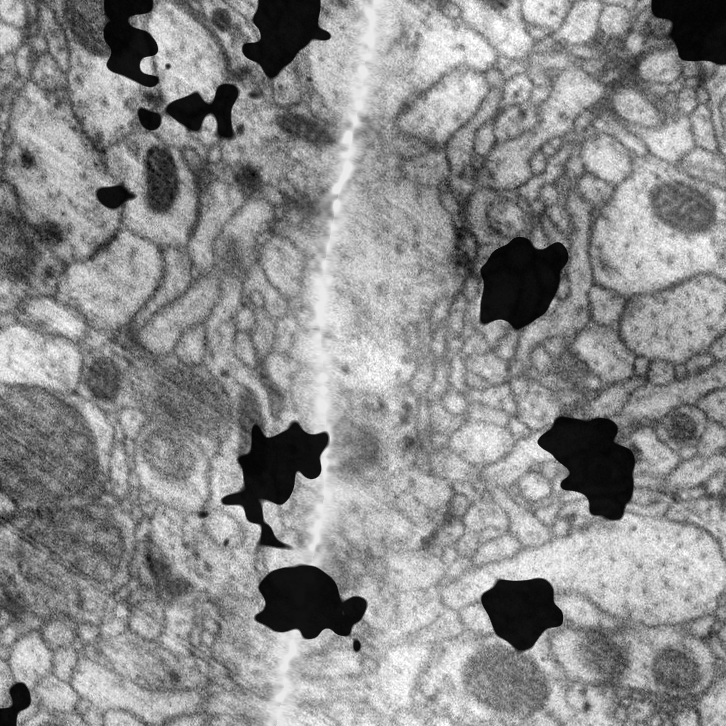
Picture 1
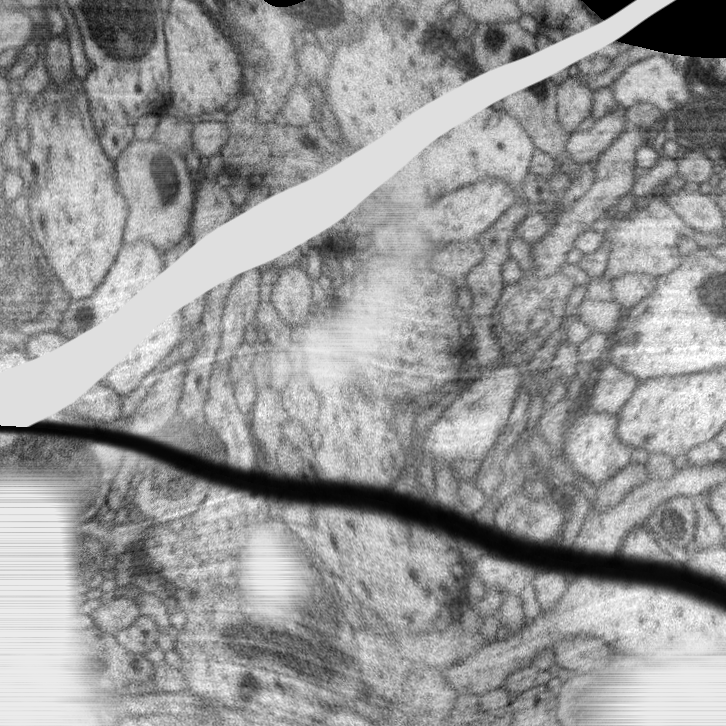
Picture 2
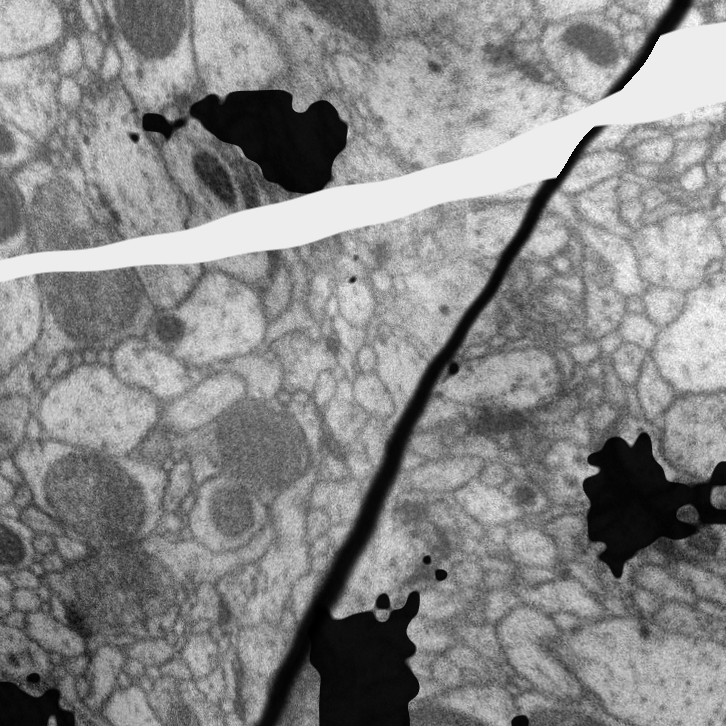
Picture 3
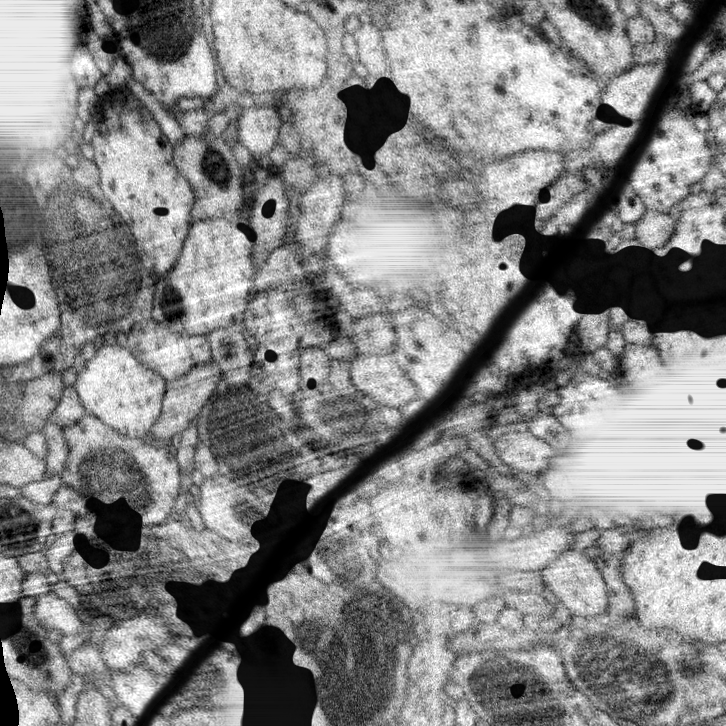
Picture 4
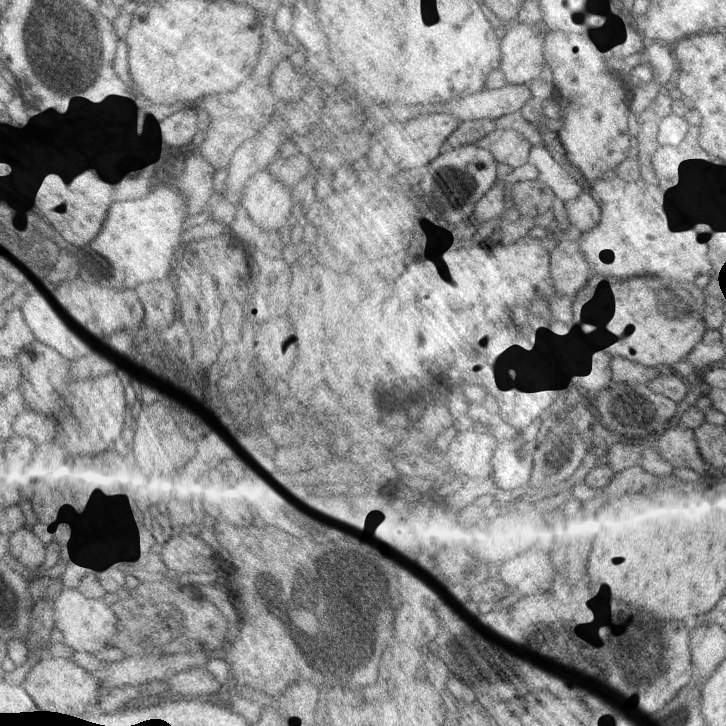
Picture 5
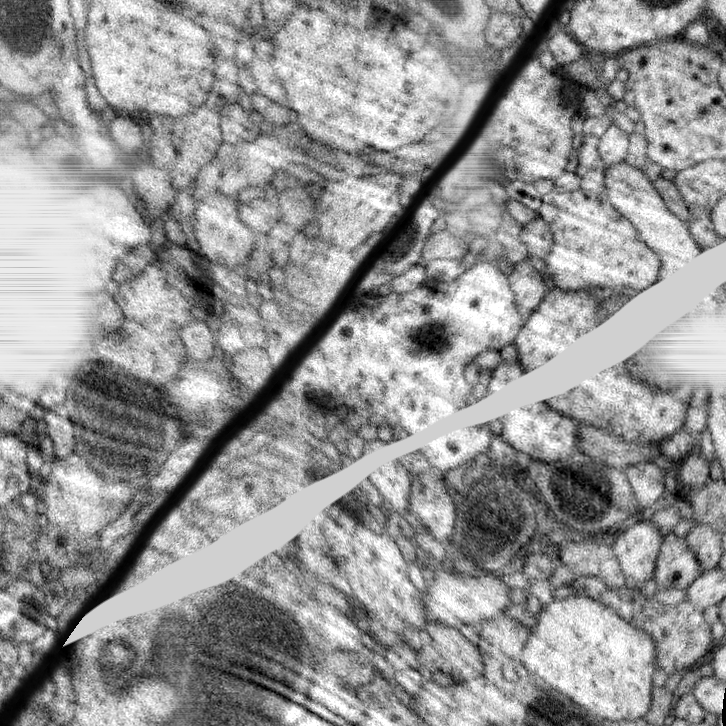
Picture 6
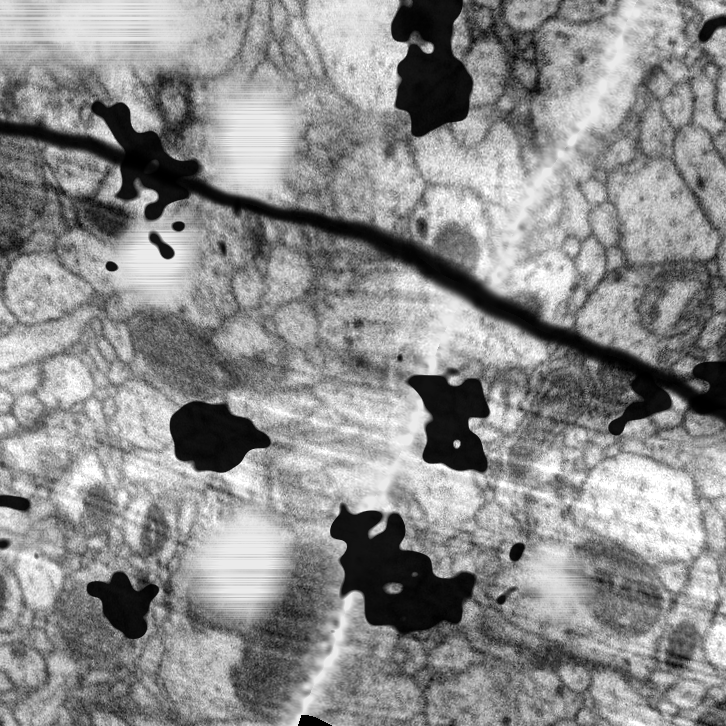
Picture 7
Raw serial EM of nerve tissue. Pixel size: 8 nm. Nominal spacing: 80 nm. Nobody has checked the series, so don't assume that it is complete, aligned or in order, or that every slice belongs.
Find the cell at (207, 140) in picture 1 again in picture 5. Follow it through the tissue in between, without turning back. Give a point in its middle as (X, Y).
(177, 128)

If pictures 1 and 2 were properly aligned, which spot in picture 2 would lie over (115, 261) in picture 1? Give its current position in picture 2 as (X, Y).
(114, 291)

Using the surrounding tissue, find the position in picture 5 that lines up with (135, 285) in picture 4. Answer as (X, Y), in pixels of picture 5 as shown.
(57, 253)

